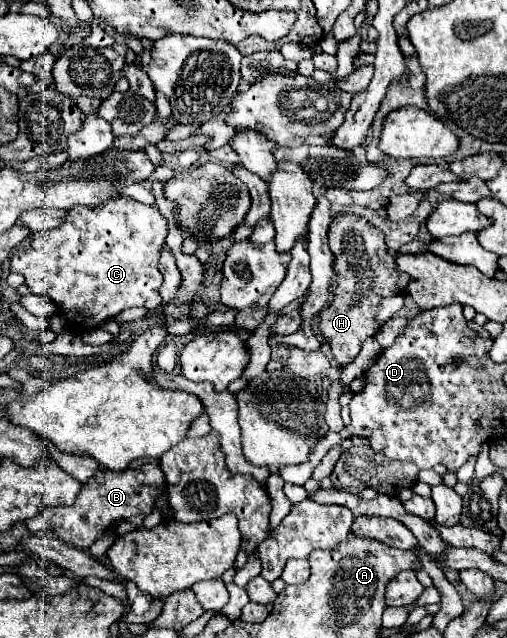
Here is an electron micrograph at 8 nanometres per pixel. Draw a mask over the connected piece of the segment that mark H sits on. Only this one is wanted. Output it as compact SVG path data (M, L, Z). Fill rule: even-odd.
M345 212L333 218L329 226L329 248L335 256L335 272L337 272L337 286L333 290L333 298L329 300L327 308L317 314L315 328L331 346L335 360L341 366L353 362L359 354L363 342L379 332L377 324L377 306L383 298L405 294L409 278L407 274L395 270L395 260L387 252L383 232L375 228L367 218L357 214Z

